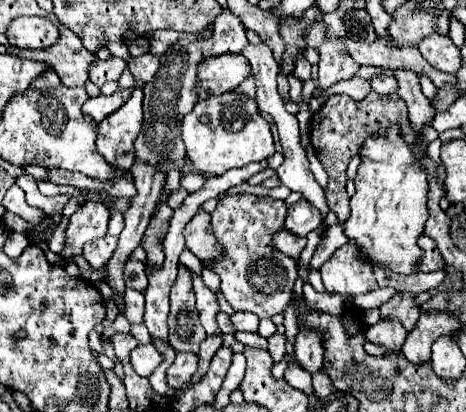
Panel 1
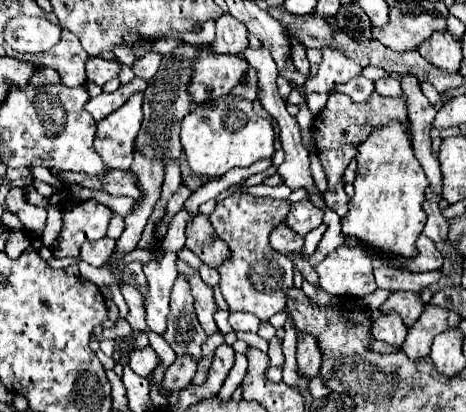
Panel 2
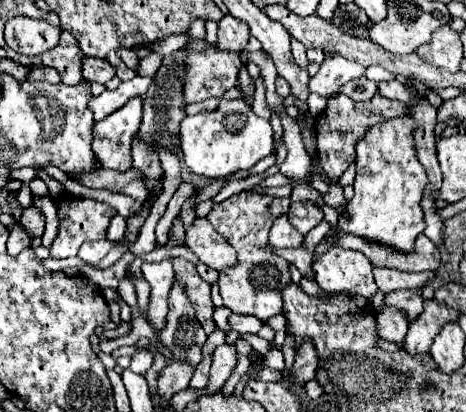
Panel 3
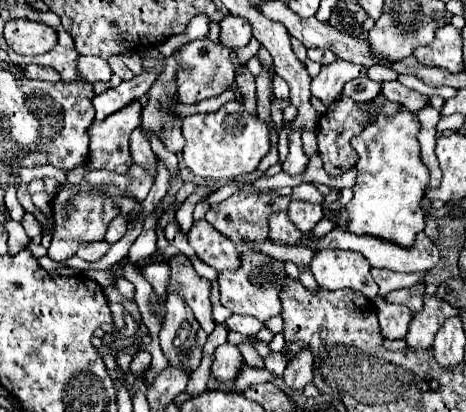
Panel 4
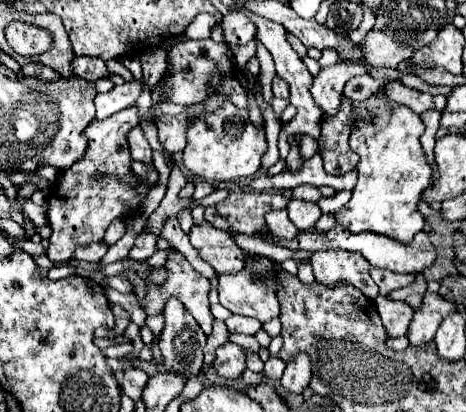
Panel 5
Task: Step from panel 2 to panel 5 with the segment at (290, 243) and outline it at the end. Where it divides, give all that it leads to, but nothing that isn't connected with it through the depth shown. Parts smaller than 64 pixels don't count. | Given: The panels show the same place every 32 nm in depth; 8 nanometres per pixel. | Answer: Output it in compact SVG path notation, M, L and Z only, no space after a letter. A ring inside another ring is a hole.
M286 210L268 212L268 216L266 216L266 224L268 224L268 230L272 232L272 236L282 238L282 240L294 240L294 238L300 234L298 228L290 222Z

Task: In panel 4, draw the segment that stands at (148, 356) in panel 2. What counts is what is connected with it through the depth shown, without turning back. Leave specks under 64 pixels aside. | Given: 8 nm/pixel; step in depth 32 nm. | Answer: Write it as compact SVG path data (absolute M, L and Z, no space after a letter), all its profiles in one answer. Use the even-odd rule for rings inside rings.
M138 350L138 352L134 354L134 360L132 360L132 364L130 364L130 370L132 370L132 372L146 372L146 370L150 368L150 360L152 360L150 352Z

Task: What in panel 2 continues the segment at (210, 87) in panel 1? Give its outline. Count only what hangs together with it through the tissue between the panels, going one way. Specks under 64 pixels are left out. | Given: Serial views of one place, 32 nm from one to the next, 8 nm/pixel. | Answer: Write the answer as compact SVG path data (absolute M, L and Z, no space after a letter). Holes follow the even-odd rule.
M200 56L196 64L192 64L192 98L196 104L206 102L210 98L220 98L228 94L234 86L242 82L248 74L248 62L244 56Z

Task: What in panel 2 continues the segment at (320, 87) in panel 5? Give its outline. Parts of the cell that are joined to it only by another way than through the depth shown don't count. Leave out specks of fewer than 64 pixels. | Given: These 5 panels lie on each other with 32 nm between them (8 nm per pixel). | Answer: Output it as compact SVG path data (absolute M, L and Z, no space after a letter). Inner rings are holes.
M324 46L318 74L304 84L304 94L310 96L312 92L330 92L336 84L348 82L350 78L358 76L360 70L362 66L344 56L336 46Z

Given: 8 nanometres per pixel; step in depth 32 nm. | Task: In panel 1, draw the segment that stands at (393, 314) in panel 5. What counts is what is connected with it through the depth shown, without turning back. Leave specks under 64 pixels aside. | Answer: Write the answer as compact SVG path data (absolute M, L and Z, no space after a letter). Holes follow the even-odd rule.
M380 320L378 324L368 326L364 336L368 342L386 348L386 354L398 354L406 340L406 332L398 320Z

